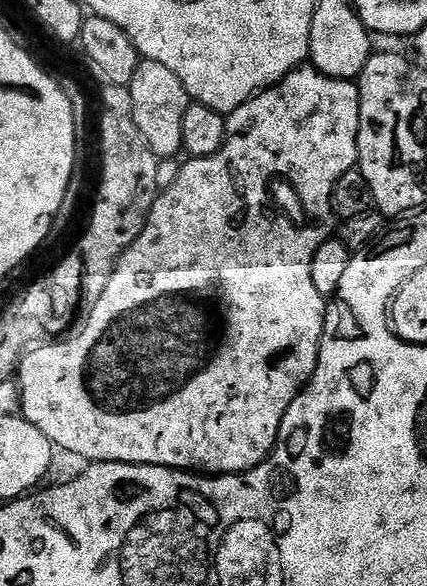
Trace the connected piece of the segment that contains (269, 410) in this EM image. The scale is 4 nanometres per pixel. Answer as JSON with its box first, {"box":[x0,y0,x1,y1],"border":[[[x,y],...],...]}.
{"box":[16,65,360,477],"border":[[[313,65],[299,67],[273,87],[259,91],[254,98],[229,112],[226,115],[226,140],[220,153],[181,164],[179,176],[172,187],[163,190],[155,201],[140,237],[136,237],[133,245],[118,258],[108,285],[104,285],[100,293],[100,301],[89,308],[90,316],[78,335],[72,336],[67,343],[57,341],[47,347],[27,350],[22,356],[16,372],[22,418],[36,425],[36,429],[40,429],[40,433],[44,433],[44,437],[48,437],[59,452],[79,455],[90,463],[140,463],[143,467],[170,467],[174,471],[201,473],[206,477],[241,475],[243,471],[260,466],[278,442],[278,431],[292,401],[313,377],[327,334],[328,299],[316,290],[312,281],[312,257],[316,257],[316,249],[328,238],[328,231],[322,227],[294,227],[292,220],[278,215],[277,209],[270,204],[270,182],[274,178],[287,179],[302,198],[302,207],[308,214],[329,216],[330,198],[336,189],[336,181],[340,181],[344,173],[355,170],[359,129],[360,93],[357,82],[333,79],[320,73]]]}

